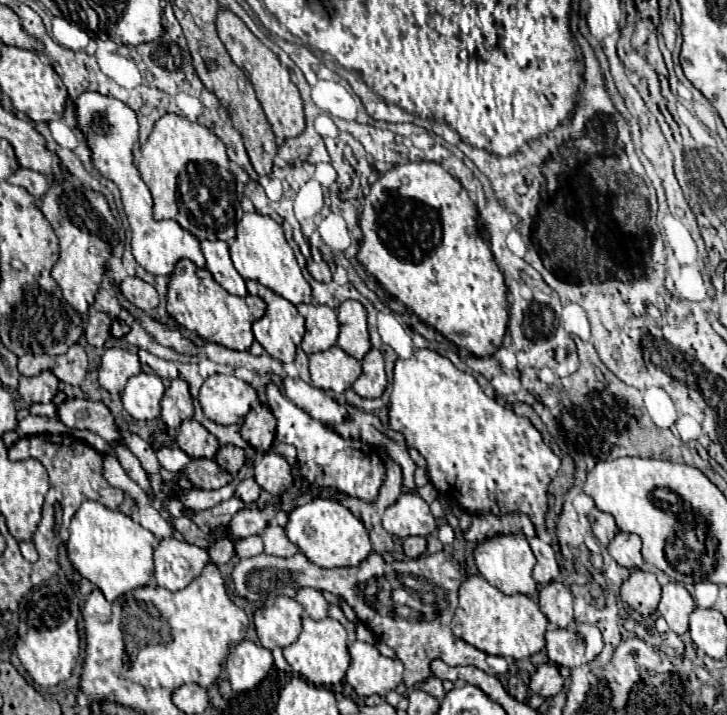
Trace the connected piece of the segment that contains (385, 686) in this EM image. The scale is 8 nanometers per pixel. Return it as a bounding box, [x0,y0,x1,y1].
[345,641,403,695]

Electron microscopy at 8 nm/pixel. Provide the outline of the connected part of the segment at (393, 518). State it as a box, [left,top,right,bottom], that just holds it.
[383,493,437,537]

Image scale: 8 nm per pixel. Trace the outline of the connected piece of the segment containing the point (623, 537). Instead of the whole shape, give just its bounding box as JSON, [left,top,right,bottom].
[607,531,643,569]

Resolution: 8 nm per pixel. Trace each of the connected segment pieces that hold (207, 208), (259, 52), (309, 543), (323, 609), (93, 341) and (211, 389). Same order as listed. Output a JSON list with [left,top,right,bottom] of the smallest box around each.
[[137,115,241,243],[217,9,305,139],[285,497,373,569],[295,587,329,621],[85,311,111,347],[199,375,255,425]]

